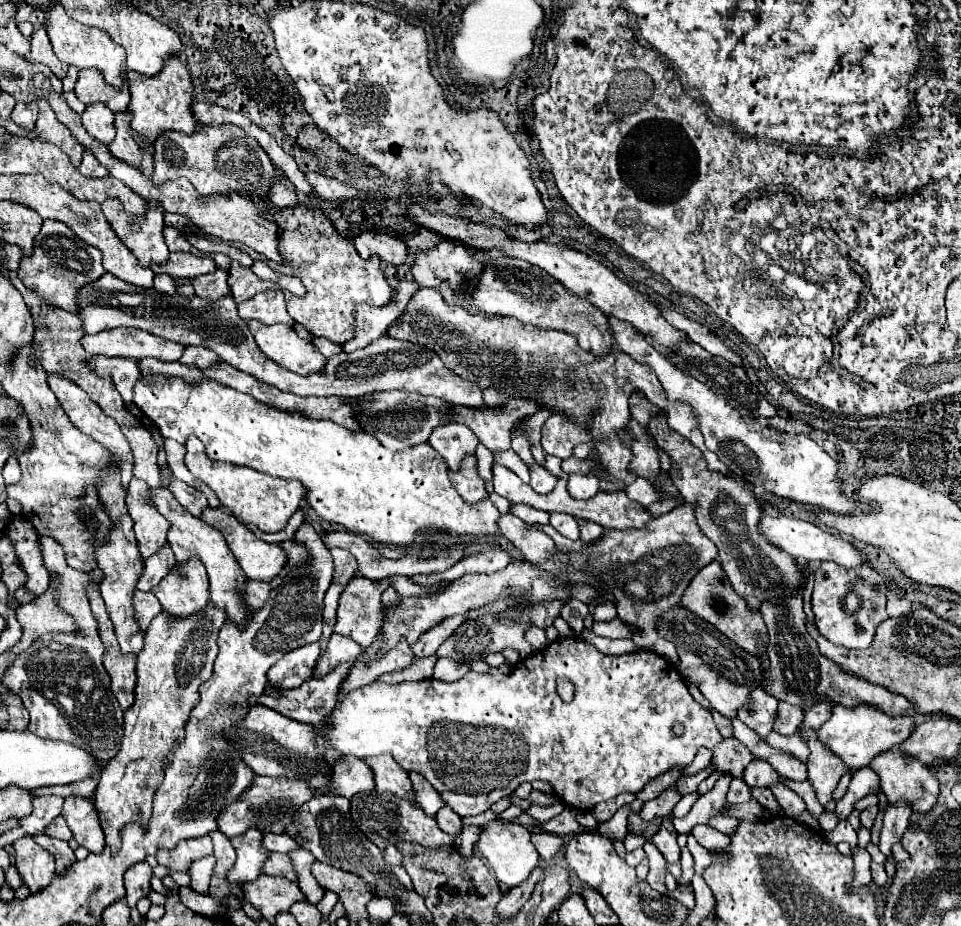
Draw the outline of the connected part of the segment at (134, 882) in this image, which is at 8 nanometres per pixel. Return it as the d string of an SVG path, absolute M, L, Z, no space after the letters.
M141 862L141 864L135 864L127 870L125 874L125 888L127 888L127 902L129 906L135 906L141 898L149 896L151 892L151 876L153 876L153 870L147 862Z

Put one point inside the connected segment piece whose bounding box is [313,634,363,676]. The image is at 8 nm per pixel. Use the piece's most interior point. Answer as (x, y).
(340, 649)

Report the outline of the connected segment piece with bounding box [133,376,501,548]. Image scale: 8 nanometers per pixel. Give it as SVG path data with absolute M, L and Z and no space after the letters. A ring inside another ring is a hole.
M141 378L135 386L133 402L145 416L149 416L157 424L163 438L173 438L179 444L185 444L185 440L193 434L205 444L207 456L213 460L249 466L269 476L279 474L281 478L299 480L307 488L307 504L321 520L339 524L347 532L361 532L373 542L409 548L415 544L415 532L423 530L439 530L453 536L475 538L501 534L497 526L501 514L491 504L491 500L487 498L477 504L463 502L451 486L449 466L445 458L427 442L401 452L391 452L371 434L355 434L331 420L307 420L301 414L289 414L277 408L269 408L249 394L241 394L215 380L205 380L201 386L189 386L181 378Z

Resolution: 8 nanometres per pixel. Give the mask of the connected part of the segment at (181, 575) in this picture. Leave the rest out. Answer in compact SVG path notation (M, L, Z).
M191 556L153 586L153 594L163 610L173 616L187 616L201 610L209 602L209 582L199 556Z

